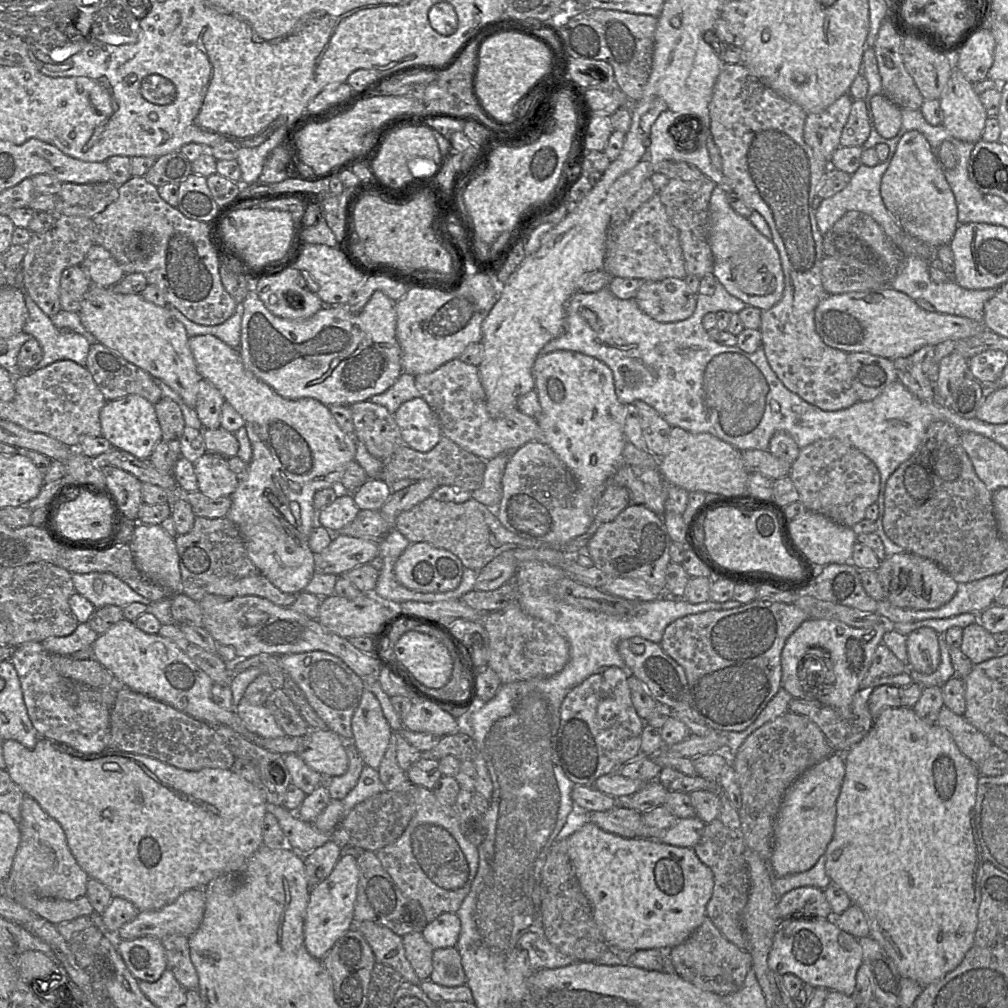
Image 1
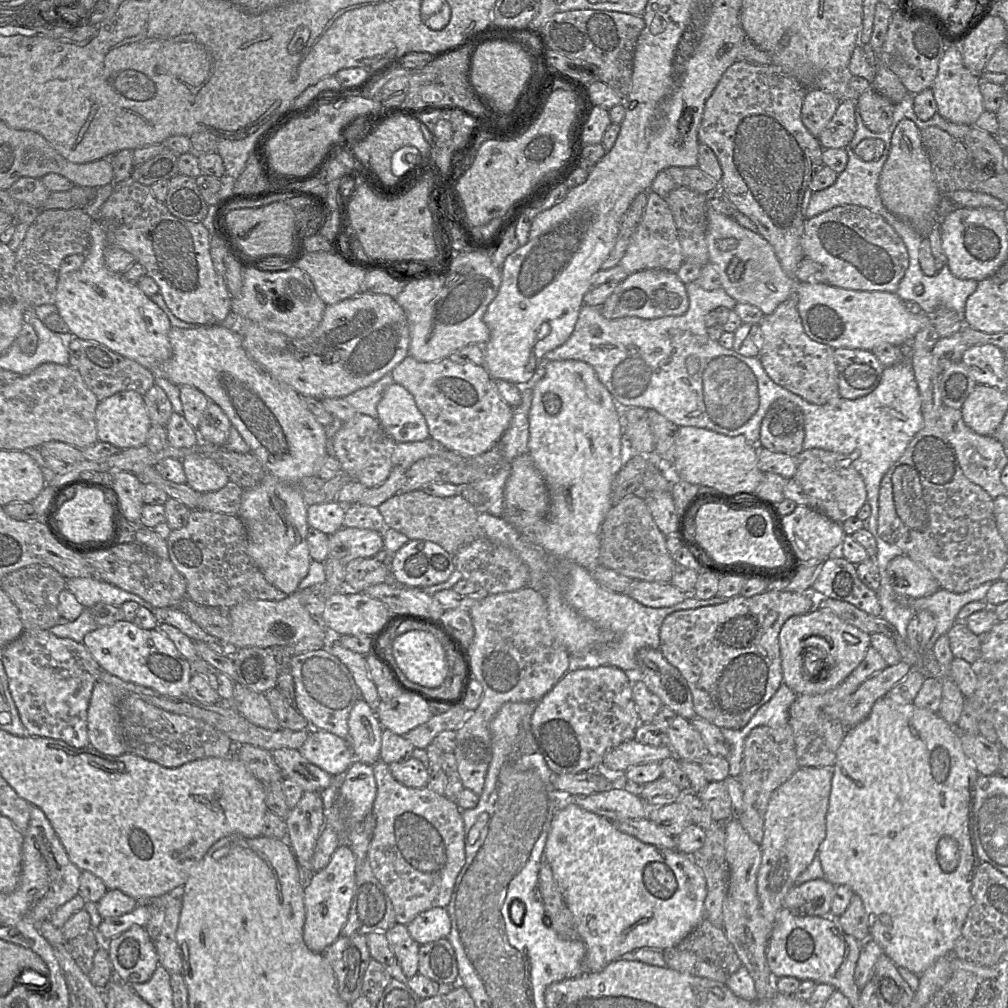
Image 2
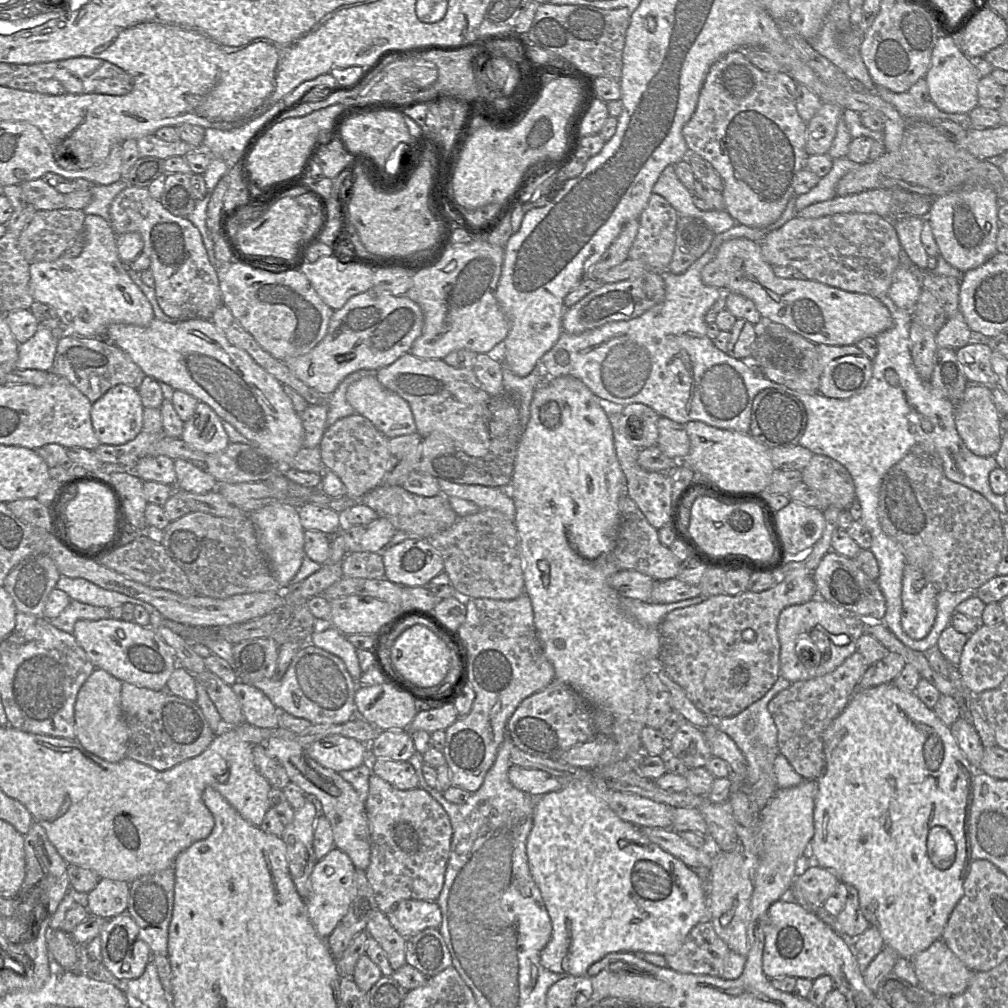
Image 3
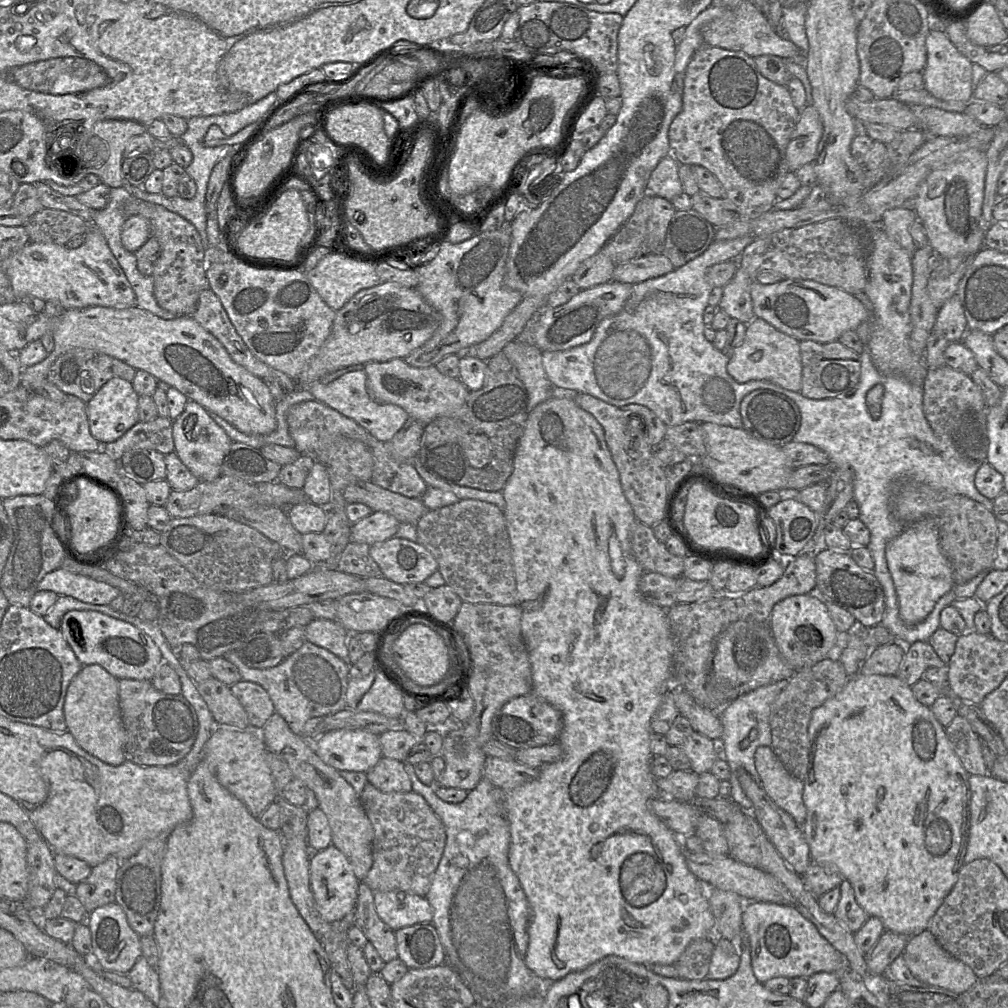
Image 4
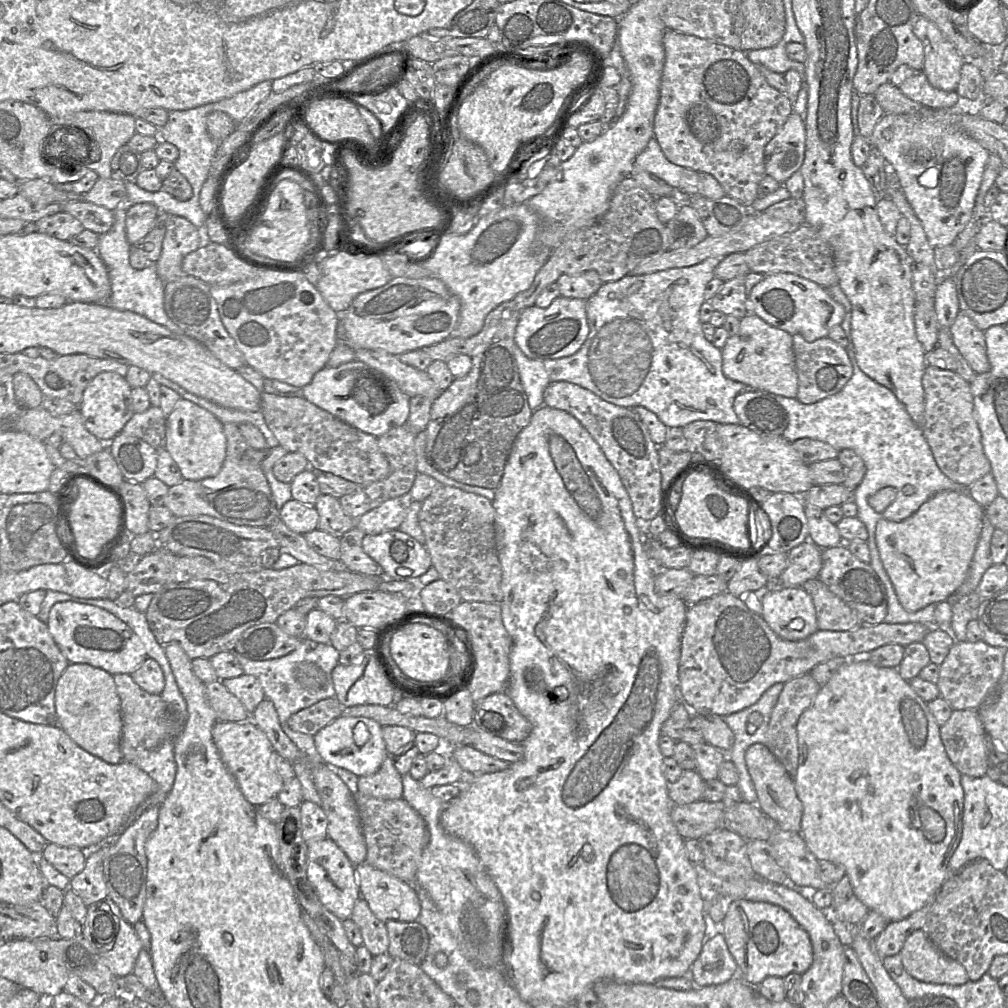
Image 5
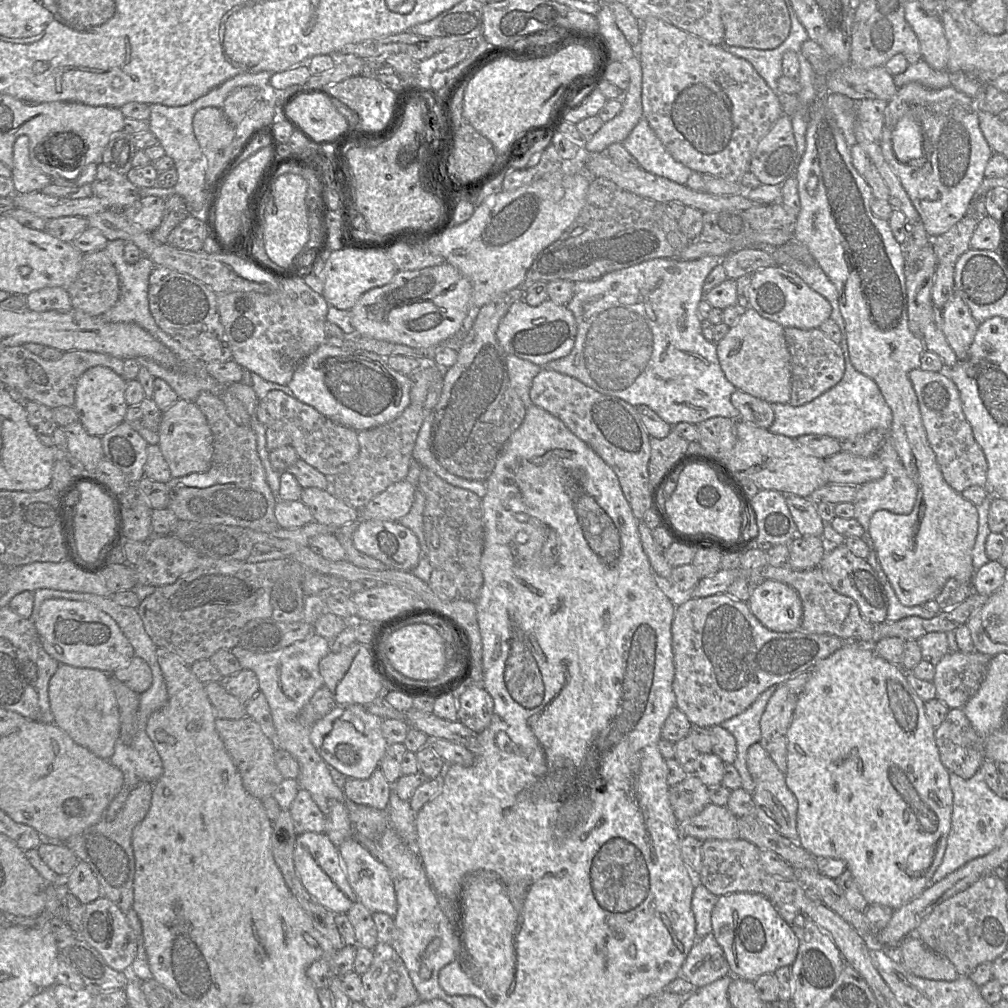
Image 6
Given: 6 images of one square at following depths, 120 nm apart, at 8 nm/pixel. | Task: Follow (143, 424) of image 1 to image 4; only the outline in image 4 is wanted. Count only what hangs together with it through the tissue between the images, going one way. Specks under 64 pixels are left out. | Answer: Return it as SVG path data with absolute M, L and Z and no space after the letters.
M118 377L108 380L86 403L92 436L104 444L123 436L139 421L138 398L131 382Z

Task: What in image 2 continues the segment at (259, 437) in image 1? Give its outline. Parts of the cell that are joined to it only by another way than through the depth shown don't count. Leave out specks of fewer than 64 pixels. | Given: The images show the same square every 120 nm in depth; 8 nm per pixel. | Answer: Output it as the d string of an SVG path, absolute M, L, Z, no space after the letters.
M223 325L190 329L172 326L168 338L173 354L160 365L160 374L155 374L155 377L161 375L178 386L191 385L219 405L265 469L265 476L259 485L243 489L238 516L246 530L247 555L270 584L290 595L299 589L299 583L306 577L312 560L307 544L308 506L301 494L300 480L314 476L316 462L328 454L329 439L325 426L316 420L297 391L277 380L249 356L237 326L236 329Z

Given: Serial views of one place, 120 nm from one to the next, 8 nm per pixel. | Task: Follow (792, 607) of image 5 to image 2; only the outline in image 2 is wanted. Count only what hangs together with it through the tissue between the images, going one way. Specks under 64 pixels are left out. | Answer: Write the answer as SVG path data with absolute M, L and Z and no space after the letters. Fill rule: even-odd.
M813 609L807 614L792 616L783 624L779 633L783 682L797 695L823 694L837 687L850 675L865 658L870 645L870 634L844 622L829 609ZM812 636L821 637L829 643L832 665L828 666L829 662L825 660L823 663L825 670L814 675L815 677L824 677L828 673L828 677L824 680L808 679L802 668L804 664L805 668L807 667L806 663L811 661L809 658L816 657L813 653L812 656L804 654L805 639Z

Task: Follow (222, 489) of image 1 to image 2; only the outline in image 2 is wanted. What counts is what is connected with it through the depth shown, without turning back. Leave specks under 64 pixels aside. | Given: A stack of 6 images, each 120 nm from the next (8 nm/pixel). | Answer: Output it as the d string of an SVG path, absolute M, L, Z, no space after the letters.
M191 453L182 460L186 484L198 493L214 492L229 481L226 471L212 458Z

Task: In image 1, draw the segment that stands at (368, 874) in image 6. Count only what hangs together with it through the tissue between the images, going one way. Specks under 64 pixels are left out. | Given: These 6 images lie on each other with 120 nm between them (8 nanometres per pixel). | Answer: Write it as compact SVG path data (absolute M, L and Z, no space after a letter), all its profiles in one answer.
M442 913L429 922L422 936L434 948L455 947L461 929L460 919L455 913Z

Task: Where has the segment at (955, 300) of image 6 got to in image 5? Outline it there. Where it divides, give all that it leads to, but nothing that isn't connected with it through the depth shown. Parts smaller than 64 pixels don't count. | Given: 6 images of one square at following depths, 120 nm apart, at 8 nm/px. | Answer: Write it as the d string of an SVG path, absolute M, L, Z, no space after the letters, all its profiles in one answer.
M959 311L949 331L954 345L971 369L977 374L988 372L990 364L986 354L984 331L962 311Z

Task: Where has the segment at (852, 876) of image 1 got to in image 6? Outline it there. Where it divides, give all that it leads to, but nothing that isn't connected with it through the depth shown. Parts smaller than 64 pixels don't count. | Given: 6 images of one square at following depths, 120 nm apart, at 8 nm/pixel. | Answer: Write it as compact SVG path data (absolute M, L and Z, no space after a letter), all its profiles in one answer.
M846 641L840 649L820 661L810 671L805 688L798 695L787 731L787 770L784 775L786 784L798 803L796 826L801 847L816 858L843 860L869 905L878 904L896 910L918 897L931 884L932 876L942 862L951 830L953 792L948 770L941 762L935 741L936 728L925 713L925 702L909 685L906 672L876 654L872 645Z

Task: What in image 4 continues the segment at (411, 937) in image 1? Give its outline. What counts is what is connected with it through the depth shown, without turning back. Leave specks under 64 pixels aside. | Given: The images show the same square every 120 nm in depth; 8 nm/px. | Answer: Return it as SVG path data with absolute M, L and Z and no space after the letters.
M360 882L354 908L354 924L362 930L368 942L373 944L380 957L387 963L398 958L395 931L377 914L373 894L366 884Z

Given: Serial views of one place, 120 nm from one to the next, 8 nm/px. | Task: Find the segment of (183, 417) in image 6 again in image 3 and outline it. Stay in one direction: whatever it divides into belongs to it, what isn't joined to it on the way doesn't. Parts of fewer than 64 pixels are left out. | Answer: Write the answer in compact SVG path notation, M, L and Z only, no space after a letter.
M199 401L192 417L184 422L181 439L196 450L217 453L230 443L221 420L208 404Z

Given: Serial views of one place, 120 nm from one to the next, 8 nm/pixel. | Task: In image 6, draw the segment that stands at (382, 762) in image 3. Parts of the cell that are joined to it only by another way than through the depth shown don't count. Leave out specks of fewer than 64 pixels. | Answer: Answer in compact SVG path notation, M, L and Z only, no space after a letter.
M377 768L367 779L347 778L343 788L345 796L351 801L379 810L385 810L387 808L392 791L393 785L387 781L380 768Z

